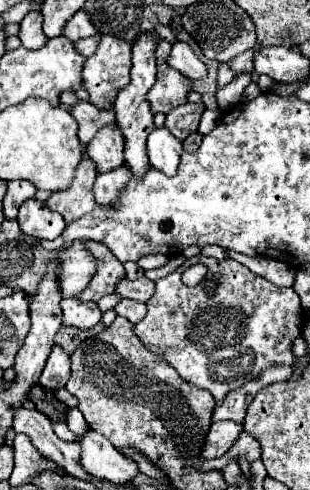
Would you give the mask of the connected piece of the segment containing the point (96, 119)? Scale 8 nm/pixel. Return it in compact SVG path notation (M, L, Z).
M85 101L75 105L71 113L73 113L73 117L79 123L79 141L83 145L87 145L95 137L95 133L99 129L117 123L113 111L99 111L99 109L95 109L95 105L85 103Z

